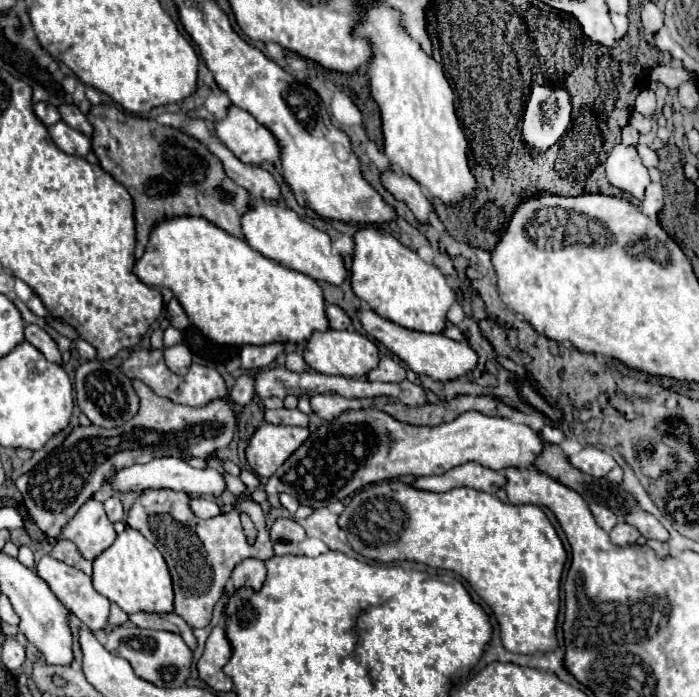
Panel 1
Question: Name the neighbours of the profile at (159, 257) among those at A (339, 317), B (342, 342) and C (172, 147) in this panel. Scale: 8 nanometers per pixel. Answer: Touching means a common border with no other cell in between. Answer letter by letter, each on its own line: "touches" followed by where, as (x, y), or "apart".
A: touches (327, 316)
B: touches (313, 333)
C: touches (189, 216)

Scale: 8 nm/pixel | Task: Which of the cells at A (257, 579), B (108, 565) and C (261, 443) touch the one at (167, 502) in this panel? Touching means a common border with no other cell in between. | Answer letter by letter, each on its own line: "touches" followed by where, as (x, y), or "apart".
A: touches (241, 562)
B: touches (161, 556)
C: apart

